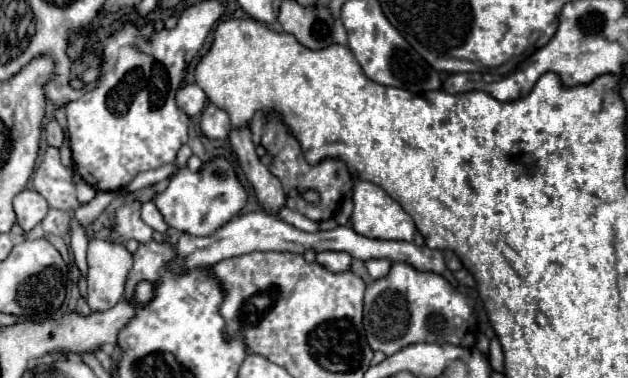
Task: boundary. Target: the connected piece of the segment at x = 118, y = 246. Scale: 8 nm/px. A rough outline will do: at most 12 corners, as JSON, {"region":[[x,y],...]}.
{"region":[[91,239],[87,303],[117,305],[133,267],[123,243]]}

